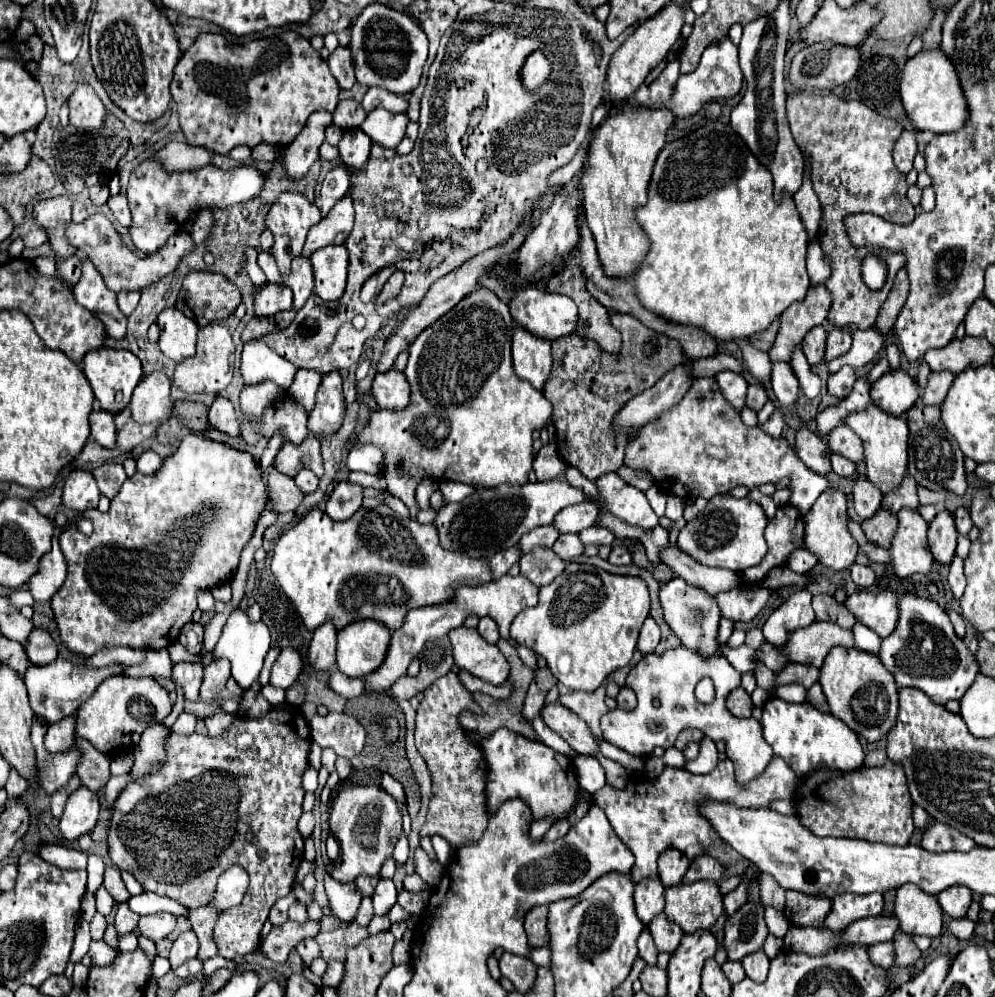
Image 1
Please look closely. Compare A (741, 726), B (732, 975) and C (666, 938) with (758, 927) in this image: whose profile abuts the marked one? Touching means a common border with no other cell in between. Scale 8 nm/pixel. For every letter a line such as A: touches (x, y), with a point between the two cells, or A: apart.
A: apart
B: touches (734, 959)
C: apart

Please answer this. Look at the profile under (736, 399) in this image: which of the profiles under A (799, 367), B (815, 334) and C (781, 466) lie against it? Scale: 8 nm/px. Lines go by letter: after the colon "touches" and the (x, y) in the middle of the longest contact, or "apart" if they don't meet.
A: apart
B: apart
C: touches (723, 396)

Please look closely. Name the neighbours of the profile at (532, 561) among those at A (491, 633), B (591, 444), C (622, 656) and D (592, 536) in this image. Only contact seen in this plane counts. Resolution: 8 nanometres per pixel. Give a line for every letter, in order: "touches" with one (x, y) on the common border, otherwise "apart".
A: apart
B: apart
C: touches (555, 577)
D: apart

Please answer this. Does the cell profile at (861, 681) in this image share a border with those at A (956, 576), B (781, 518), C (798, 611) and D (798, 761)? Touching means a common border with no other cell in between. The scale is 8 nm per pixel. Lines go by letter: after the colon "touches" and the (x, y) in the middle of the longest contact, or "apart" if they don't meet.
A: apart
B: apart
C: apart
D: touches (846, 725)

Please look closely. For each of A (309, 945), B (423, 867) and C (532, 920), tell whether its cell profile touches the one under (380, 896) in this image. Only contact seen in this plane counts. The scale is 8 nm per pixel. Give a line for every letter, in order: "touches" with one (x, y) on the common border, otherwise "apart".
A: apart
B: apart
C: apart

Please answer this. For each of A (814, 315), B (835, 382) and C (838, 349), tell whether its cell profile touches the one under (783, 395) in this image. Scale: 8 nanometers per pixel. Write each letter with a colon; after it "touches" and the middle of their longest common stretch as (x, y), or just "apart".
A: touches (782, 362)
B: apart
C: apart

